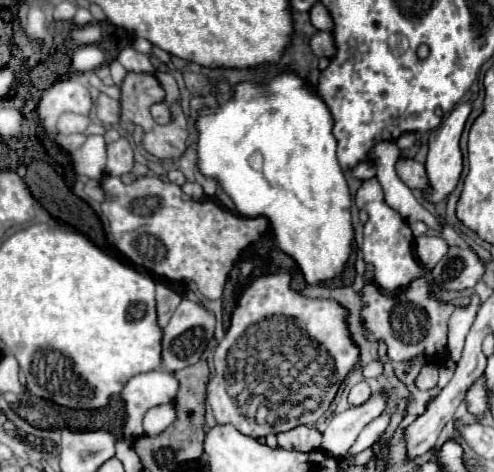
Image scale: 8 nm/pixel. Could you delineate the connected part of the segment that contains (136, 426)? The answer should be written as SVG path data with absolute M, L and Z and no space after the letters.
M155 369L149 373L139 373L129 379L119 393L127 409L127 427L123 427L125 441L135 441L143 435L141 419L147 409L163 403L171 403L177 395L177 379L173 373Z

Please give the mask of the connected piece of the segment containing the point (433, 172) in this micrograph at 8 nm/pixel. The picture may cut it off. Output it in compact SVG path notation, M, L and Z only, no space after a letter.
M459 103L445 117L445 121L429 133L429 153L427 153L427 161L425 161L429 187L423 191L423 199L429 201L429 203L443 201L445 197L449 197L453 193L453 189L459 183L459 177L461 177L461 171L463 171L463 159L461 159L461 151L459 151L459 137L461 137L461 131L463 131L463 125L465 125L469 113L471 113L471 105L469 103Z

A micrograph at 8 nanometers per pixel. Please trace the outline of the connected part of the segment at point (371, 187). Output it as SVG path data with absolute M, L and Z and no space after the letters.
M365 179L355 195L355 203L359 209L365 209L369 215L369 221L365 223L365 235L363 235L363 259L365 263L371 263L375 267L375 283L385 291L395 291L399 287L405 287L415 277L423 275L423 267L413 257L413 235L409 225L401 219L401 215L391 209L385 203L385 193L377 181Z

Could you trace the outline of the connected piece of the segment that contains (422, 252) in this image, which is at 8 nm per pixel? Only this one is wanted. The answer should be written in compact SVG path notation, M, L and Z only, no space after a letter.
M421 235L415 239L415 255L417 255L417 261L429 271L437 265L437 261L441 261L441 257L447 253L449 245L445 239L441 237L427 237L427 235Z

